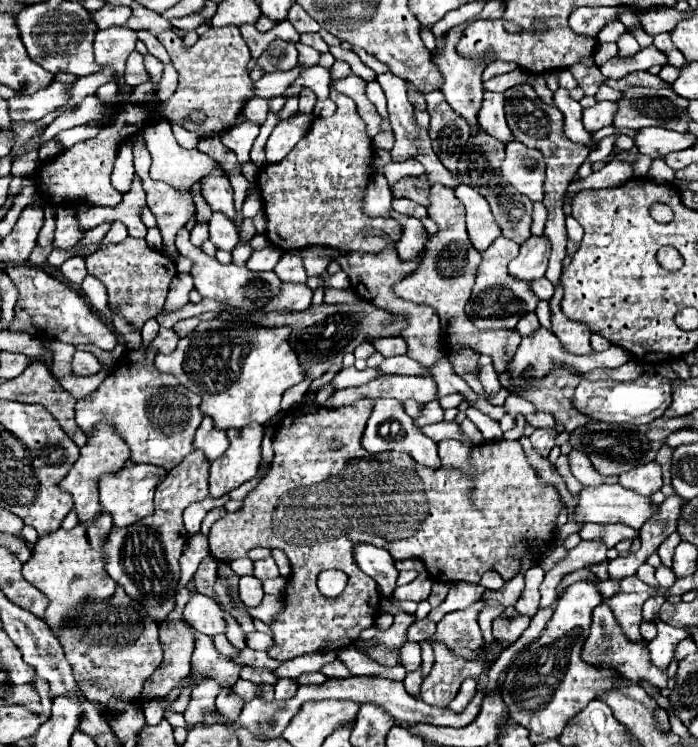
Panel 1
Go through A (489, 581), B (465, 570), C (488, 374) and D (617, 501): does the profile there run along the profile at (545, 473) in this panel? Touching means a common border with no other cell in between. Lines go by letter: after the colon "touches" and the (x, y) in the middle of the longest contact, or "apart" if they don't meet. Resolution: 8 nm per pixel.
A: apart
B: touches (536, 474)
C: apart
D: touches (575, 504)

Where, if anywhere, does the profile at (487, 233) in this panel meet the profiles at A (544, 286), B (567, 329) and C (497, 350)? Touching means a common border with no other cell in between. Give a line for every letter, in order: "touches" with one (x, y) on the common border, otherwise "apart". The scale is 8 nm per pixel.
A: apart
B: apart
C: touches (465, 222)

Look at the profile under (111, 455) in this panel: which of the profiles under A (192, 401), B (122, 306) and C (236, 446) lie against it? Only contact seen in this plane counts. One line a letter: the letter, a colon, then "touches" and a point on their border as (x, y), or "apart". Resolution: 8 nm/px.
A: touches (116, 433)
B: apart
C: apart

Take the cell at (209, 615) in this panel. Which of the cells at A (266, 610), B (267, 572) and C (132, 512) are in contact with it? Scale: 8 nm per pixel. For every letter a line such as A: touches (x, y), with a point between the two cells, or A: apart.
A: apart
B: apart
C: apart

